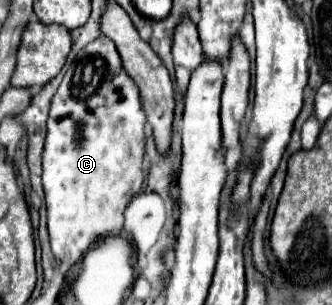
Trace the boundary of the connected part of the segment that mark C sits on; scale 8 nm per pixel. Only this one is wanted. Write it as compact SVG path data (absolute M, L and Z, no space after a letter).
M98 37L82 51L78 51L50 103L48 135L42 161L42 183L48 209L50 245L54 257L60 263L68 257L70 265L74 265L96 241L120 235L124 223L124 209L130 197L142 189L144 181L144 123L146 115L140 105L138 89L136 85L132 85L130 77L126 77L112 41L108 37Z

